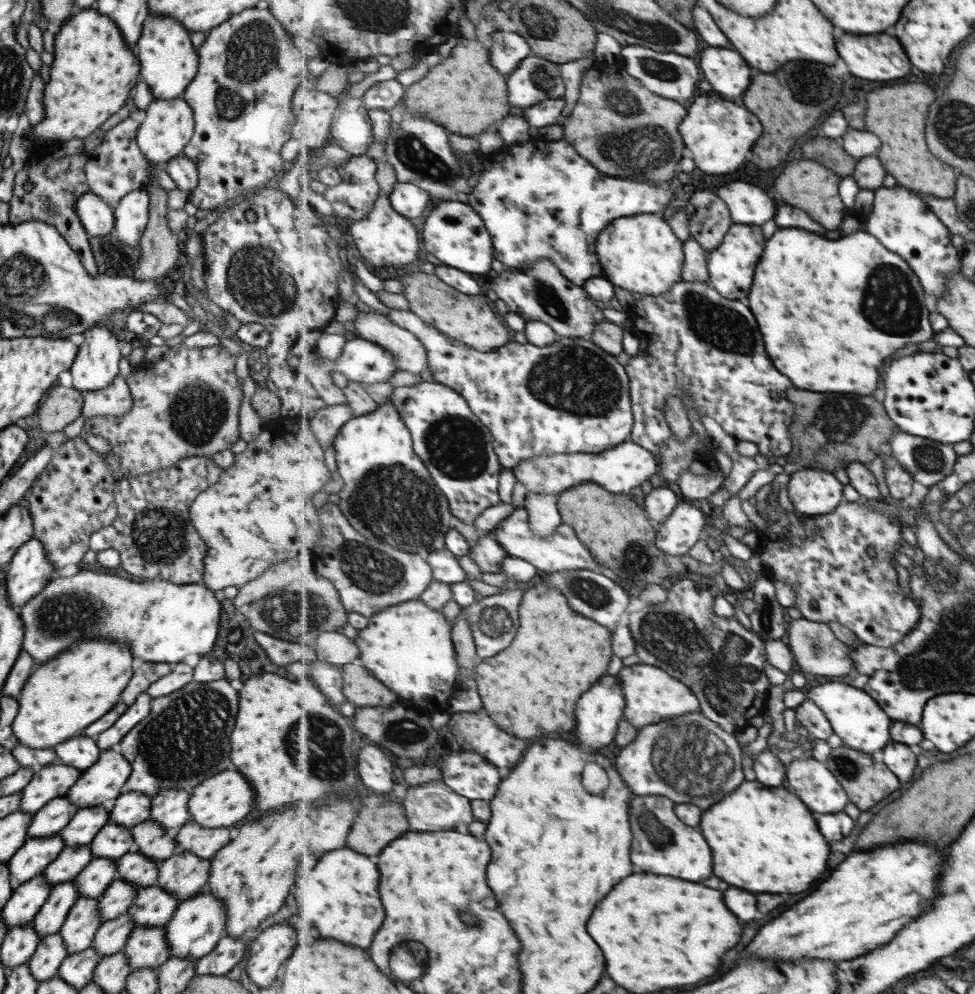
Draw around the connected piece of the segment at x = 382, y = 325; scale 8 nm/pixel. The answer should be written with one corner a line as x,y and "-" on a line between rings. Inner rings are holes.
357,306
358,317
350,327
365,340
380,344
396,358
400,370
420,374
423,380
433,380
427,349
414,332
395,324
387,315

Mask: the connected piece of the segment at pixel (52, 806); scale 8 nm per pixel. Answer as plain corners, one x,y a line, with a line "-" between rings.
65,796
48,800
32,814
32,821
27,827
26,836
41,838
57,835
77,809

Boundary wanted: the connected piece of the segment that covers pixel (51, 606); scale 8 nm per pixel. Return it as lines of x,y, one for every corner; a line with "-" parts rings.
81,569
71,577
52,577
17,611
23,628
21,651
31,656
35,666
45,664
75,640
91,636
125,642
139,664
175,664
190,654
211,654
221,605
205,585
173,584
157,578
133,582

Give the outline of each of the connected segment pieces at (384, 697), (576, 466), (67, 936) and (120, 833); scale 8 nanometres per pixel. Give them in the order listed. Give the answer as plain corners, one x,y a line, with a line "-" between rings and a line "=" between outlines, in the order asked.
349,663
343,668
343,690
348,702
361,706
393,706
395,692
387,688
379,678
375,678
365,666
=
627,440
607,450
605,454
555,454
555,456
536,456
531,460
523,460
519,466
512,469
517,482
528,486
529,493
559,494
579,482
597,482
611,492
629,492
643,482
647,482
657,470
659,461
654,453
635,441
=
79,896
75,900
57,932
63,939
68,954
81,952
92,946
95,931
101,923
98,912
97,899
=
105,823
88,844
93,857
117,860
126,852
136,850
131,829
115,823

